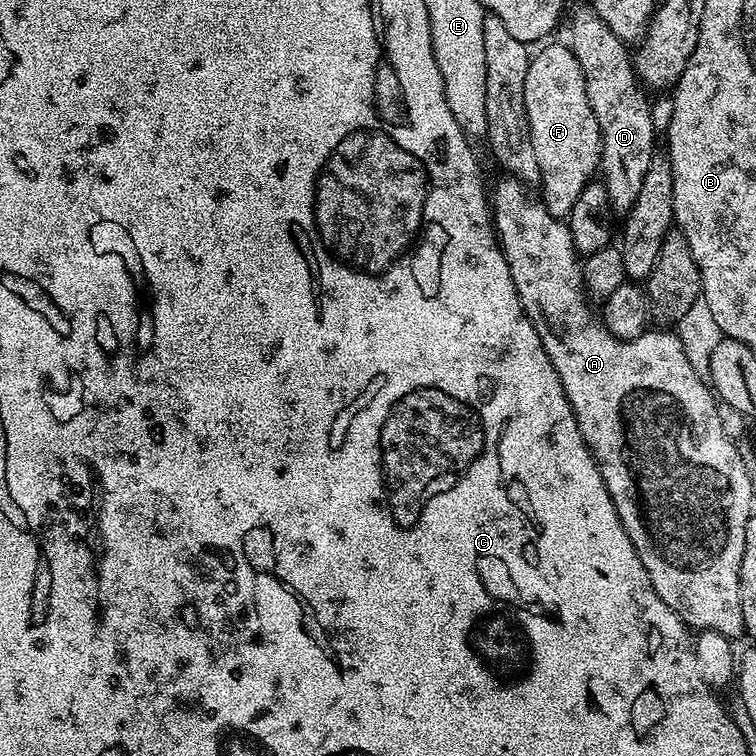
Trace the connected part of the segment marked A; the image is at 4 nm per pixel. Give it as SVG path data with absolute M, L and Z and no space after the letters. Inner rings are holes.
M508 174L496 185L490 188L490 211L494 221L496 235L500 241L500 247L504 250L504 257L510 266L510 278L514 278L514 290L518 290L518 298L522 302L522 310L532 320L532 324L538 330L538 338L562 382L562 390L574 410L574 418L578 422L578 430L586 442L586 446L592 452L596 460L598 470L602 474L602 482L606 482L606 490L610 494L610 502L614 502L614 510L618 510L618 518L622 522L622 530L626 532L626 538L634 544L634 550L638 558L642 558L642 566L662 602L689 629L703 630L705 632L717 632L729 638L743 637L745 635L742 622L742 605L738 599L738 566L742 566L742 546L746 543L746 522L754 514L752 508L752 484L754 477L748 472L748 461L742 458L737 441L733 440L726 420L720 417L721 405L714 395L706 380L694 372L686 353L682 348L682 342L677 333L672 330L646 330L638 338L633 340L620 340L604 325L603 319L591 308L589 297L584 291L584 269L582 256L575 248L571 240L571 232L567 223L561 217L550 214L543 199L531 196L529 189L523 180L517 180L515 176ZM718 452L718 460L708 460L704 457Z

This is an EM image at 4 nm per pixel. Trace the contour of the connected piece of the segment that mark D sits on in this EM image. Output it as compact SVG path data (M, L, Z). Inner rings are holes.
M591 6L580 8L572 16L572 25L568 32L572 35L570 47L572 53L578 58L582 66L582 74L586 82L586 98L590 98L590 110L594 110L594 118L598 122L600 131L600 166L599 175L602 177L604 188L608 191L611 211L613 213L627 214L630 206L634 206L634 198L638 198L638 189L642 186L642 178L646 178L646 170L650 170L650 162L657 155L656 124L652 121L652 108L648 105L649 93L640 83L636 74L633 53L629 45L606 26Z

